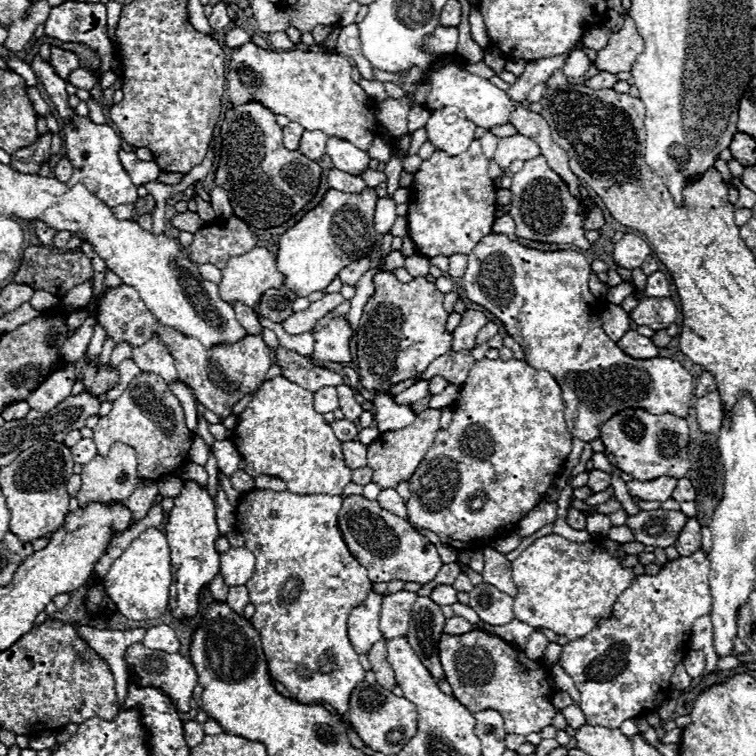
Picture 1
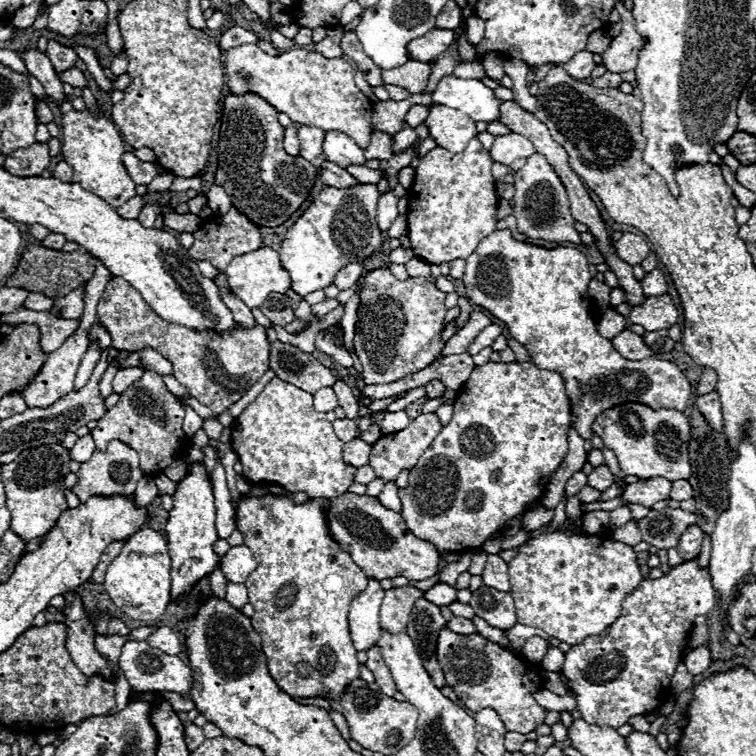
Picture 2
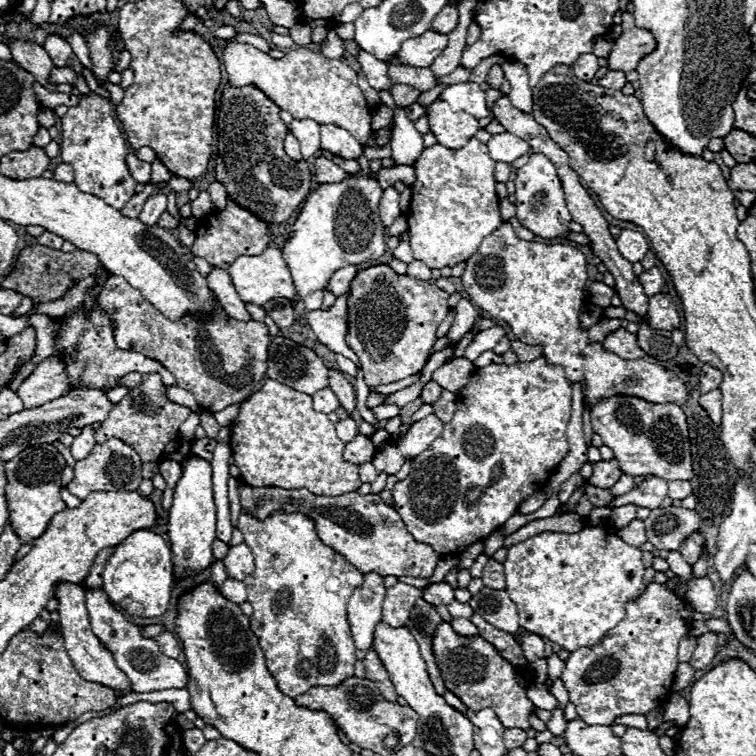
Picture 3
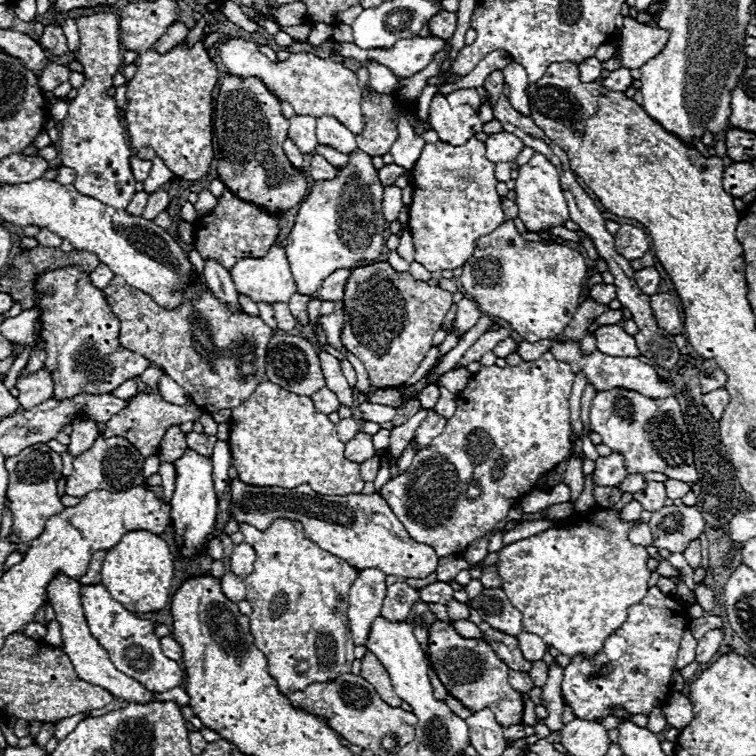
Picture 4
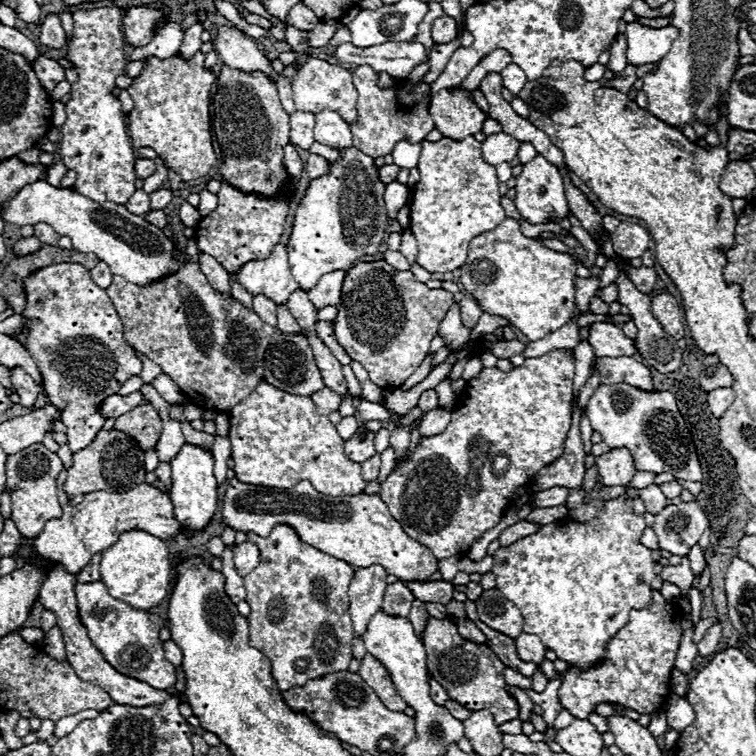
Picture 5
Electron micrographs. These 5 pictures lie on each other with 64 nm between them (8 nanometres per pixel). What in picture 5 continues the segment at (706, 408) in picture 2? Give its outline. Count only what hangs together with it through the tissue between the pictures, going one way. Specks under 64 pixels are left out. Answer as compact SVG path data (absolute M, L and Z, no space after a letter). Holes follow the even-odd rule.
M720 388L720 390L712 390L706 394L706 402L710 412L720 418L724 414L724 410L728 410L728 406L734 402L734 392L730 388Z

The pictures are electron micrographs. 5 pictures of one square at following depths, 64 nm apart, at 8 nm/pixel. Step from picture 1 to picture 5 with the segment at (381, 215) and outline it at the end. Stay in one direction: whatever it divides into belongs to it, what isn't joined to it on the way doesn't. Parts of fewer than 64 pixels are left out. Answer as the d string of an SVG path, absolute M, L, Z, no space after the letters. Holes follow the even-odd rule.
M400 182L386 184L386 190L384 190L384 204L386 204L388 218L396 218L398 210L406 204L406 192L408 192L408 186L406 186L406 184L400 184Z

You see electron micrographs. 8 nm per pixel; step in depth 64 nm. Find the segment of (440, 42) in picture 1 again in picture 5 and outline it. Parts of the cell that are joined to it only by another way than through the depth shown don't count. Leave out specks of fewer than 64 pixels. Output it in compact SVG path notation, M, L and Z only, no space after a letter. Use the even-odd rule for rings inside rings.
M392 42L388 46L358 48L342 44L336 48L334 56L348 64L370 64L376 72L388 72L394 78L406 78L414 66L426 60L426 48L420 42Z

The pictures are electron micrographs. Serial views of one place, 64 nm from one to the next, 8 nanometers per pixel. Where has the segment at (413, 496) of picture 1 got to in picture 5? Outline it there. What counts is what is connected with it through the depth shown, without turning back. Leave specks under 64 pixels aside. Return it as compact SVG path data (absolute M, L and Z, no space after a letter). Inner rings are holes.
M552 350L540 358L528 358L522 366L502 372L498 368L484 368L458 394L458 406L452 412L448 428L418 444L408 462L402 462L380 484L380 498L390 508L390 514L400 522L410 538L428 546L438 560L454 554L464 554L486 530L494 528L504 508L518 486L526 486L538 470L550 466L562 452L564 440L572 422L572 378L574 360L564 350ZM496 458L502 458L502 468L496 468Z

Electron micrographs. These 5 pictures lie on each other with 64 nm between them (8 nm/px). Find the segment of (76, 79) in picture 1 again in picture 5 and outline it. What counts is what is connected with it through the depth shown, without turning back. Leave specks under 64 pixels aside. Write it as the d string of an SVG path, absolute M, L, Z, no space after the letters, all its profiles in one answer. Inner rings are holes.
M40 56L38 62L34 64L34 70L36 70L36 76L40 78L40 84L48 92L52 92L56 88L56 84L64 80L64 68L56 60Z

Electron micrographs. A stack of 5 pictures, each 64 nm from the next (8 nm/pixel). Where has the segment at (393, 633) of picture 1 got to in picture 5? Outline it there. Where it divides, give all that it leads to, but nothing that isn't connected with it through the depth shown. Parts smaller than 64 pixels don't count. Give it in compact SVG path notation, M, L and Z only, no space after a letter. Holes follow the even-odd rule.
M394 582L388 584L386 592L384 592L384 602L382 602L382 610L390 616L408 616L410 614L410 606L414 602L414 594L412 590L402 582Z

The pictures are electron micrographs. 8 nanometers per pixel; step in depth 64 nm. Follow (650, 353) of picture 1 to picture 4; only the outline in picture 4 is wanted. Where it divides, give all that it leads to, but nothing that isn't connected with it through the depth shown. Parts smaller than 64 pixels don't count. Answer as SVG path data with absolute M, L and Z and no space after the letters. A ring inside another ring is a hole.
M600 326L596 330L596 348L608 356L624 356L624 358L638 358L640 350L636 348L634 336L626 334L622 326Z

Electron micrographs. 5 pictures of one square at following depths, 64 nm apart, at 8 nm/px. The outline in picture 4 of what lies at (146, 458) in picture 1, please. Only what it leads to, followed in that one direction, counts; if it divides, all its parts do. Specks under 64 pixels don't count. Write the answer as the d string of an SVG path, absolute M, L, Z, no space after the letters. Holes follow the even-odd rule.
M152 364L142 376L140 380L150 388L150 392L136 392L134 396L126 398L126 408L122 408L118 414L114 414L108 422L106 422L106 428L100 432L104 438L110 438L110 436L120 436L120 438L126 438L128 442L132 442L138 452L148 458L152 454L158 454L160 450L160 442L166 434L166 430L170 426L176 426L176 424L184 424L188 420L198 420L204 412L192 404L192 406L176 406L176 404L170 404L166 402L162 396L160 396L160 390L158 390L158 380L160 380L162 372L158 370L156 364Z

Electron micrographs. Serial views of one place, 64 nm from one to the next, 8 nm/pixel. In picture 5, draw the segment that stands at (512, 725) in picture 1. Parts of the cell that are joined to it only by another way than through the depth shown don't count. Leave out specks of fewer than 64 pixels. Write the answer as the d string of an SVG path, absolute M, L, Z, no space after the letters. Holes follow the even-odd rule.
M430 618L428 626L424 630L422 642L424 642L426 654L428 654L430 676L436 678L436 682L440 682L444 686L444 690L448 690L448 696L452 700L456 700L458 704L462 704L468 710L482 710L482 708L492 710L498 726L518 718L518 702L508 694L504 674L502 674L506 666L486 644L476 644L476 642L464 640L458 634L456 624L448 618L446 620Z

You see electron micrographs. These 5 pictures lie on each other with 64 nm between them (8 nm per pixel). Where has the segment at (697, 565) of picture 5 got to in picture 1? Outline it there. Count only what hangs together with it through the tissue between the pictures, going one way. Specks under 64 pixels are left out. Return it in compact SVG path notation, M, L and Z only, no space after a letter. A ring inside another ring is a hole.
M690 518L684 528L678 534L678 540L674 544L674 548L678 550L680 556L688 556L694 550L700 548L700 524L696 518Z

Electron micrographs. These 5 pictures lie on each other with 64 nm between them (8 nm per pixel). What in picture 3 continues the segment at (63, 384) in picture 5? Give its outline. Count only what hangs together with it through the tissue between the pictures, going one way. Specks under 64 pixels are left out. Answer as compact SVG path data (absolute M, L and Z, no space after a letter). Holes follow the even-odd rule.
M98 304L92 308L92 314L88 318L84 318L84 312L76 312L72 316L60 318L64 322L60 334L58 334L58 346L56 346L56 354L74 354L74 346L78 346L78 354L76 356L76 364L68 364L68 376L72 382L72 388L82 388L82 386L92 386L98 390L104 388L114 388L118 378L128 374L128 372L160 372L164 370L164 366L156 360L146 358L140 352L128 352L128 350L120 350L114 342L114 330L110 324L110 318L98 308ZM84 426L84 428L82 428L82 434L74 438L74 444L72 444L72 448L70 448L70 450L72 450L72 456L74 456L76 460L84 460L84 458L92 452L94 444L96 444L96 440L94 440L94 430L92 430L90 426Z

